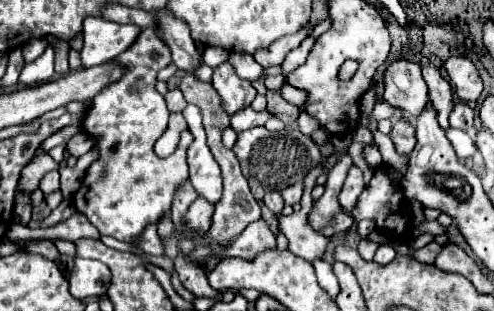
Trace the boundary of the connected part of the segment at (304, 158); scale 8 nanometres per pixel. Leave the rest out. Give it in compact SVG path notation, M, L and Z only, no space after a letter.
M256 126L244 132L238 132L238 142L234 146L234 154L240 160L242 174L246 176L250 190L256 200L264 198L266 192L284 190L298 180L304 180L310 170L314 170L320 160L322 152L314 144L314 140L300 130L284 130L278 134L268 132L264 126Z

